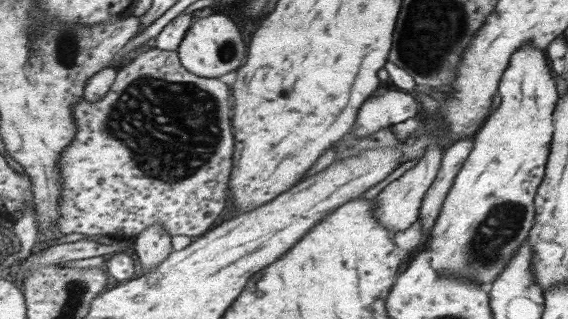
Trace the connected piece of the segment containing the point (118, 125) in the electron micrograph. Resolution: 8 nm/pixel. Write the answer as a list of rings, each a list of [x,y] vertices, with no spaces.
[[[154,47],[151,50],[141,52],[135,58],[135,61],[127,67],[118,67],[117,79],[109,89],[106,97],[101,101],[89,102],[87,99],[79,101],[75,107],[75,120],[78,123],[78,134],[74,143],[63,154],[61,166],[61,179],[63,179],[63,189],[61,194],[61,207],[59,207],[59,219],[57,226],[63,232],[82,233],[86,237],[96,238],[100,235],[121,235],[125,240],[135,239],[143,230],[151,224],[163,224],[171,235],[187,235],[195,237],[207,234],[211,227],[215,225],[215,221],[223,215],[223,211],[227,209],[227,179],[231,173],[231,157],[233,157],[233,145],[235,145],[235,137],[233,137],[233,125],[231,125],[231,117],[233,117],[233,109],[231,109],[231,89],[227,83],[219,81],[218,78],[199,77],[182,64],[178,51],[162,50]]]

